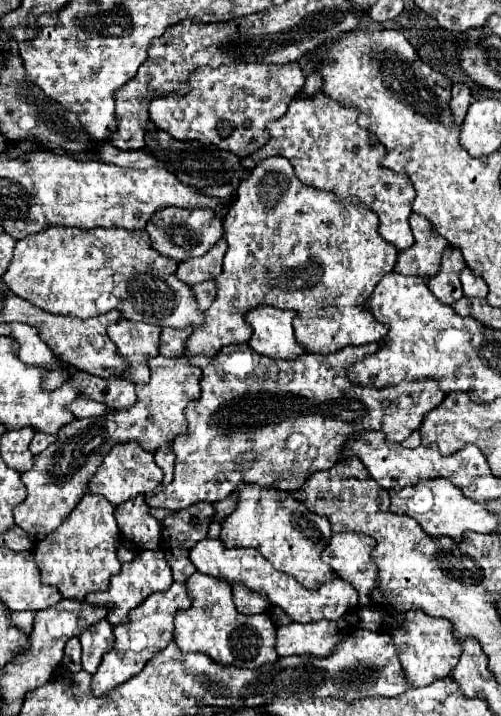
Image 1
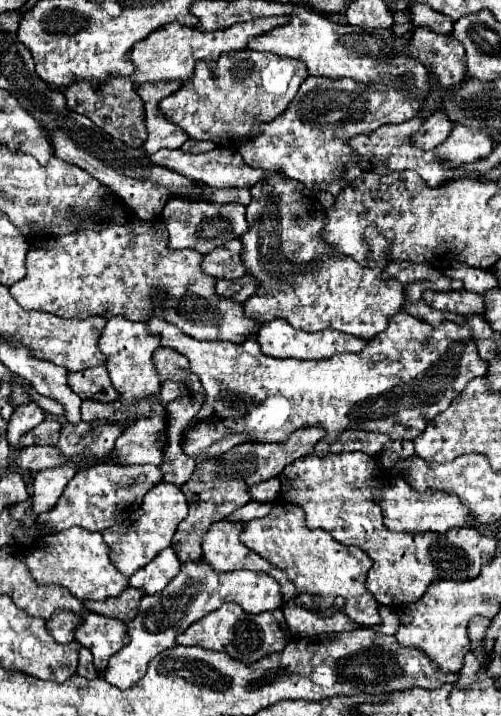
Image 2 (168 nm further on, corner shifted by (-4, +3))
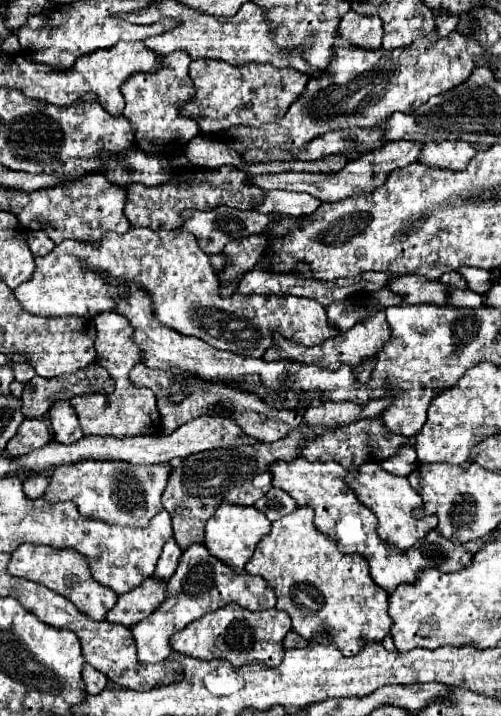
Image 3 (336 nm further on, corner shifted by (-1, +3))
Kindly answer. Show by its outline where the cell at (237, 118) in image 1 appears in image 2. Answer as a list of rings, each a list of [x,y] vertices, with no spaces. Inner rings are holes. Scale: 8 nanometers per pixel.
[[[226,52],[216,66],[200,64],[192,82],[166,96],[158,108],[192,140],[212,140],[220,148],[238,150],[246,136],[258,132],[260,124],[280,116],[298,94],[300,84],[308,78],[304,62],[276,56],[270,52]]]

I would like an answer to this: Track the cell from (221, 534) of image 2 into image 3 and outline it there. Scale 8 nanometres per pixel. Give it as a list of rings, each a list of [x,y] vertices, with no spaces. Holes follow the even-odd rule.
[[[223,502],[219,510],[213,514],[213,518],[209,518],[205,524],[205,546],[215,558],[219,558],[233,570],[241,572],[247,560],[253,556],[257,542],[269,532],[271,532],[271,522],[263,512],[255,510],[253,506],[237,506],[237,504]]]

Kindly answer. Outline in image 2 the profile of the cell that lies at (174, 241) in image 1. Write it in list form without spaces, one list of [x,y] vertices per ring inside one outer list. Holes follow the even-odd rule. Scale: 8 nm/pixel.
[[[182,198],[168,200],[162,210],[162,222],[166,224],[166,230],[170,234],[168,246],[172,248],[192,248],[200,254],[212,252],[216,246],[240,238],[244,230],[248,230],[246,222],[246,210],[242,204],[214,204],[214,202],[188,202]]]

